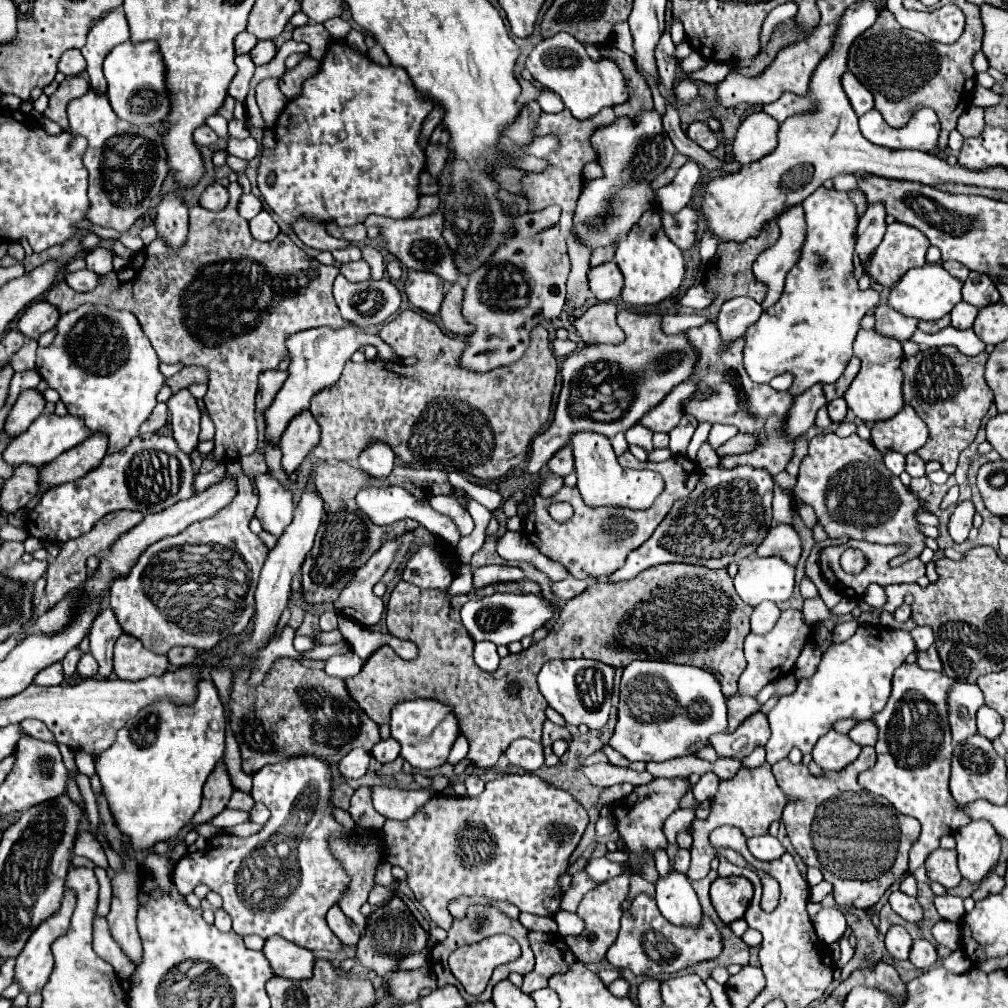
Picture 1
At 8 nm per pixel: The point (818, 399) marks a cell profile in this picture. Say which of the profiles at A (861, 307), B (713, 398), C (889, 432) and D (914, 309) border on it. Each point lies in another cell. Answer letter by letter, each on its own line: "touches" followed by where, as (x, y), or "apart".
A: touches (809, 388)
B: touches (786, 420)
C: apart
D: apart

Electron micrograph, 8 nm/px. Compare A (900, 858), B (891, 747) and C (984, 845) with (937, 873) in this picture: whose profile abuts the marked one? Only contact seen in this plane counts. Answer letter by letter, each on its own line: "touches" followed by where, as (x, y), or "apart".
A: apart
B: touches (929, 854)
C: touches (957, 863)

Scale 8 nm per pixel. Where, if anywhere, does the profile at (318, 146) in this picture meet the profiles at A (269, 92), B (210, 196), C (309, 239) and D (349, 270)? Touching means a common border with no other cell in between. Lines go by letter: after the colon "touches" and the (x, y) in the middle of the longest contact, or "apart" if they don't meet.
A: touches (280, 114)
B: apart
C: touches (308, 218)
D: apart

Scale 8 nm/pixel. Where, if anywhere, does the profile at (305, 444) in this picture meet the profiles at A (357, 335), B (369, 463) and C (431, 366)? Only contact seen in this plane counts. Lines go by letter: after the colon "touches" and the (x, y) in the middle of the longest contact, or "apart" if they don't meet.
A: touches (289, 420)
B: apart
C: touches (319, 427)

